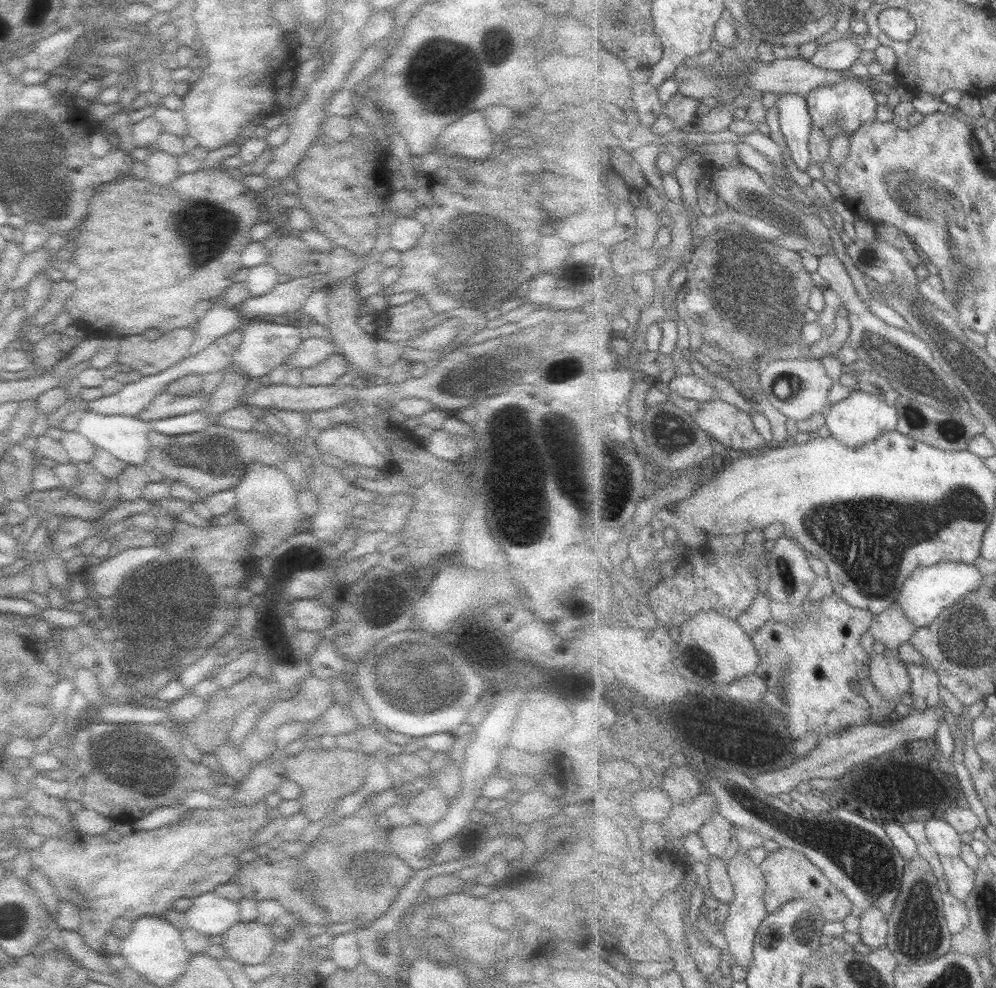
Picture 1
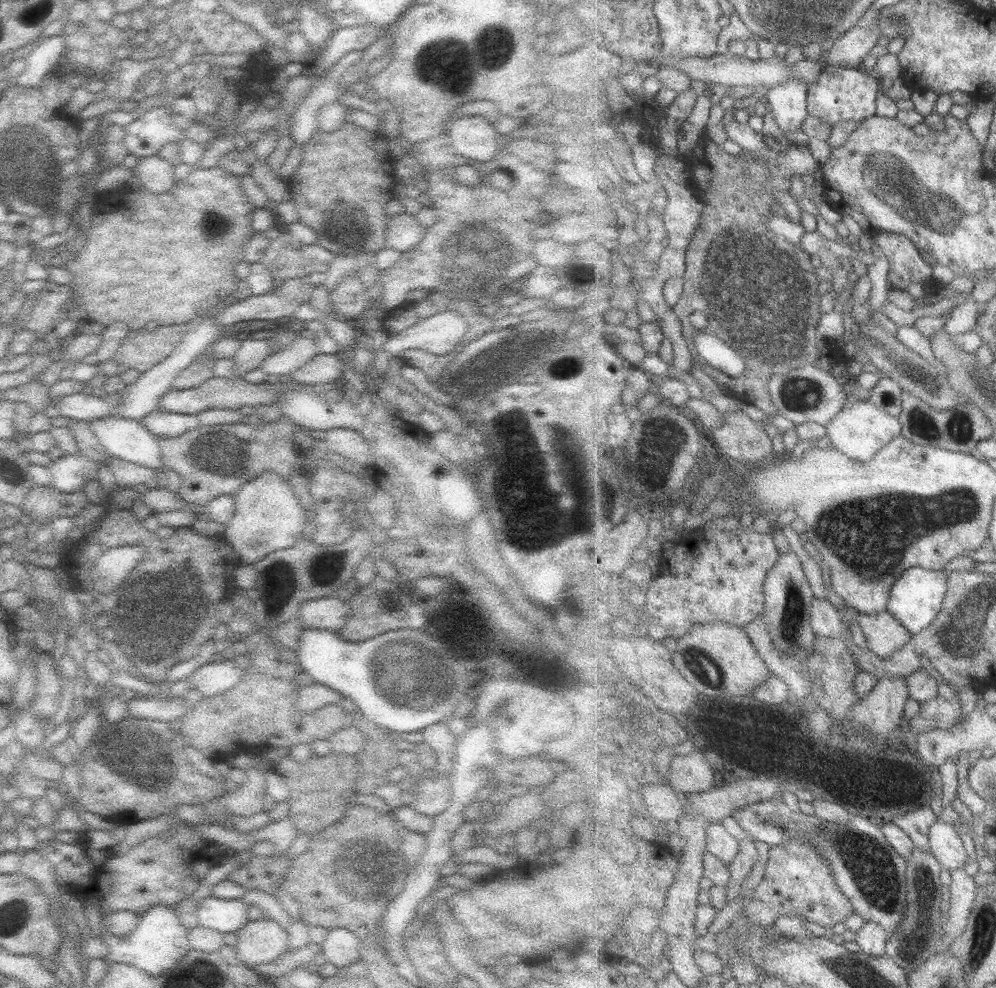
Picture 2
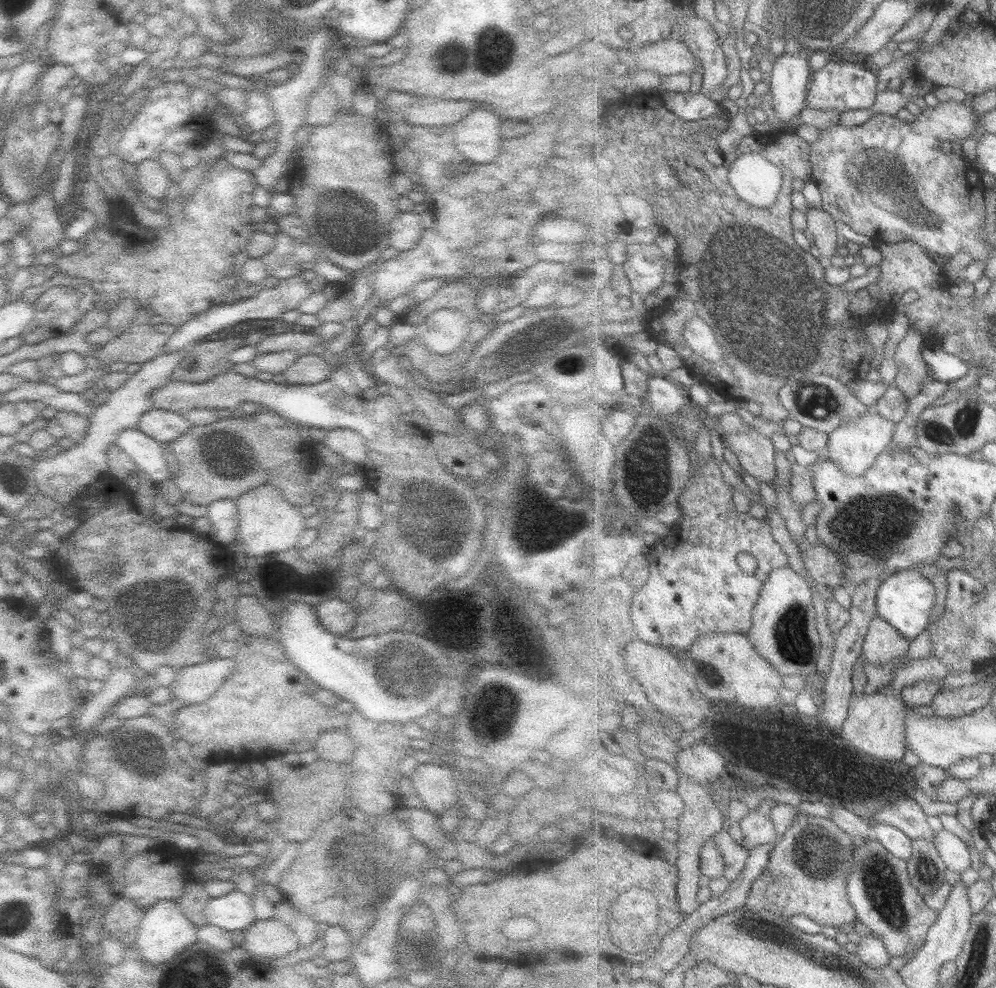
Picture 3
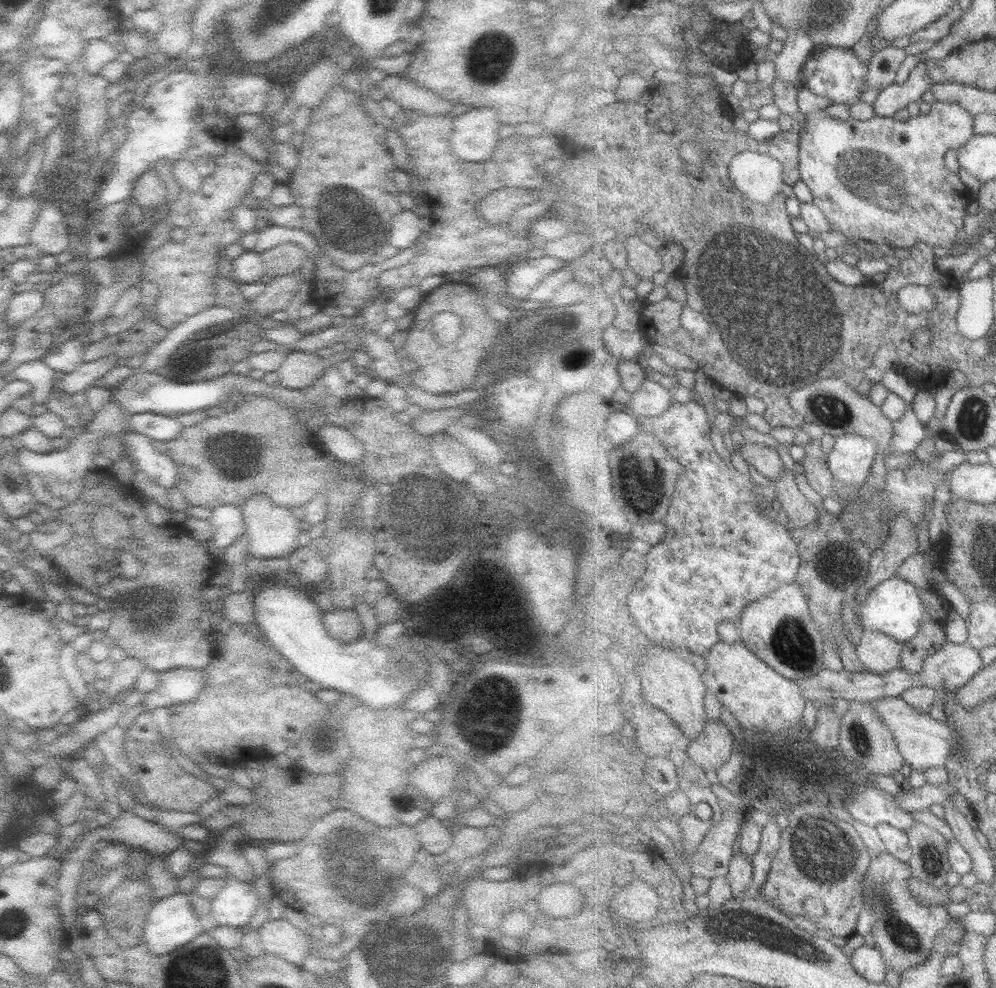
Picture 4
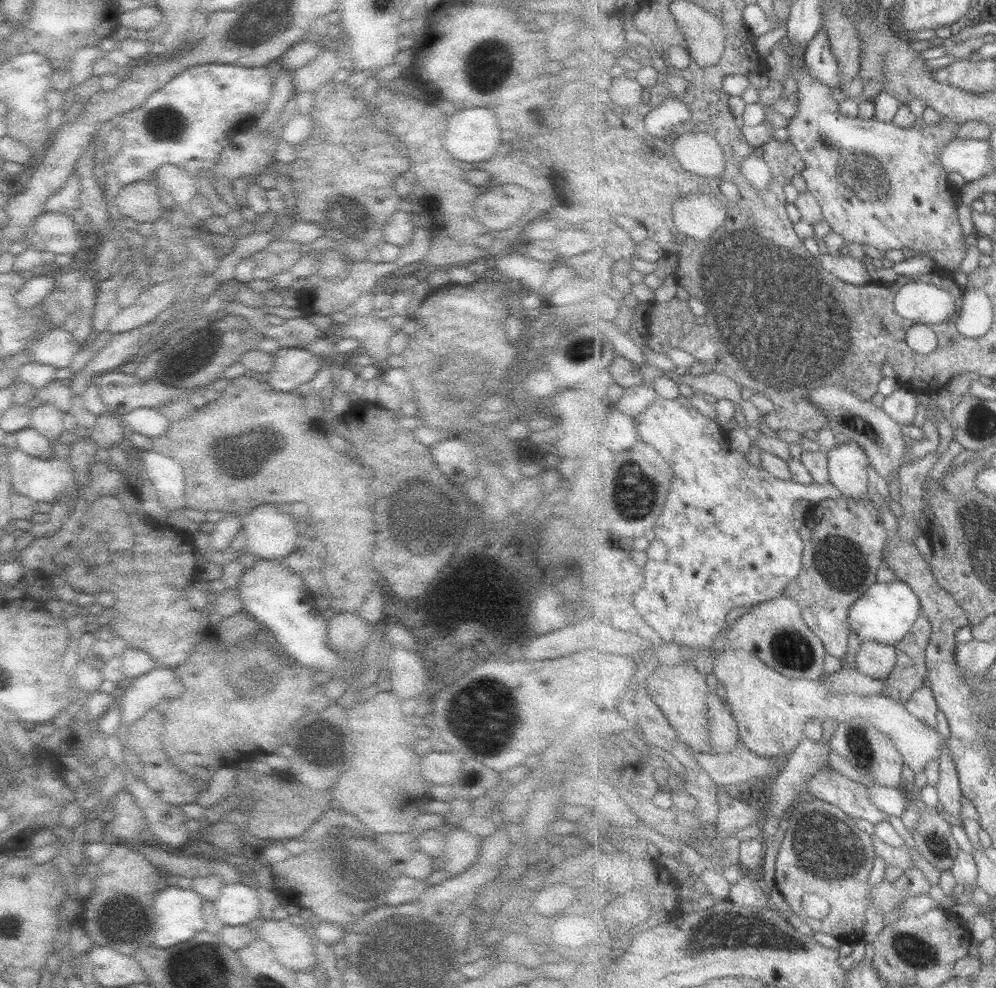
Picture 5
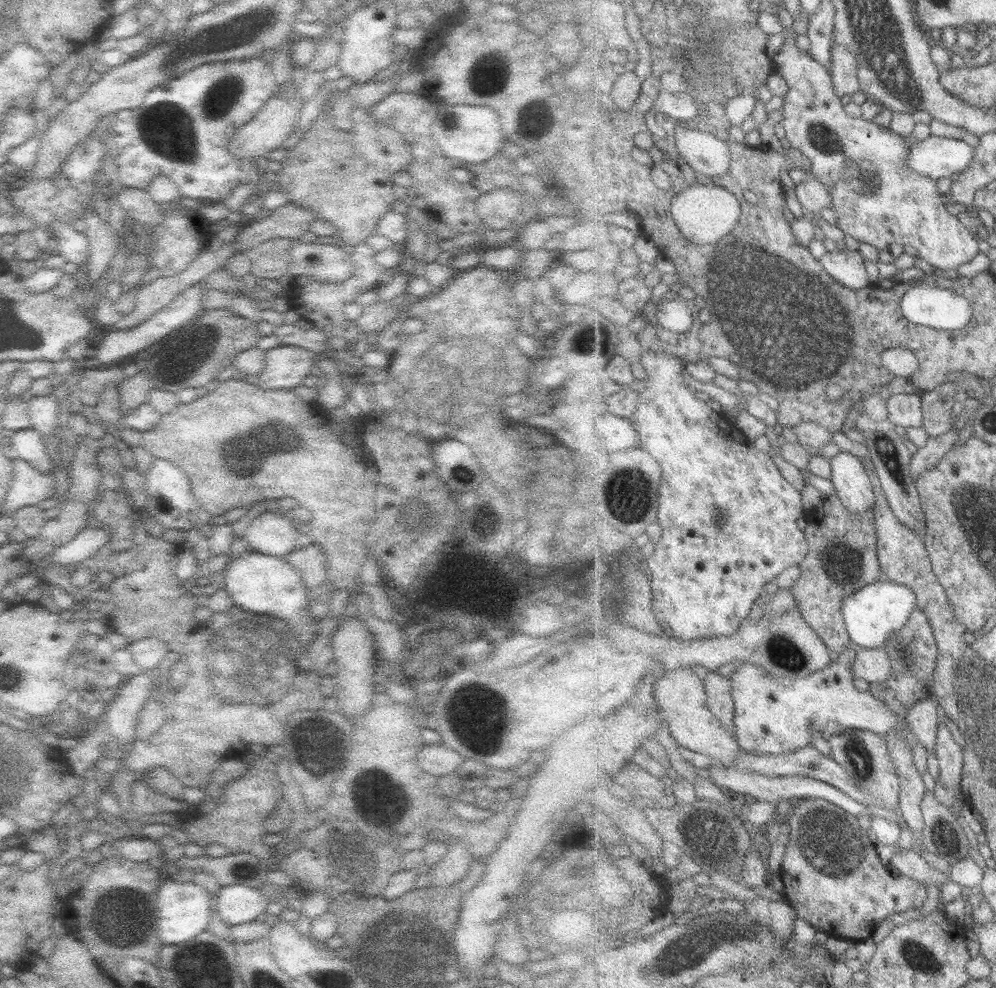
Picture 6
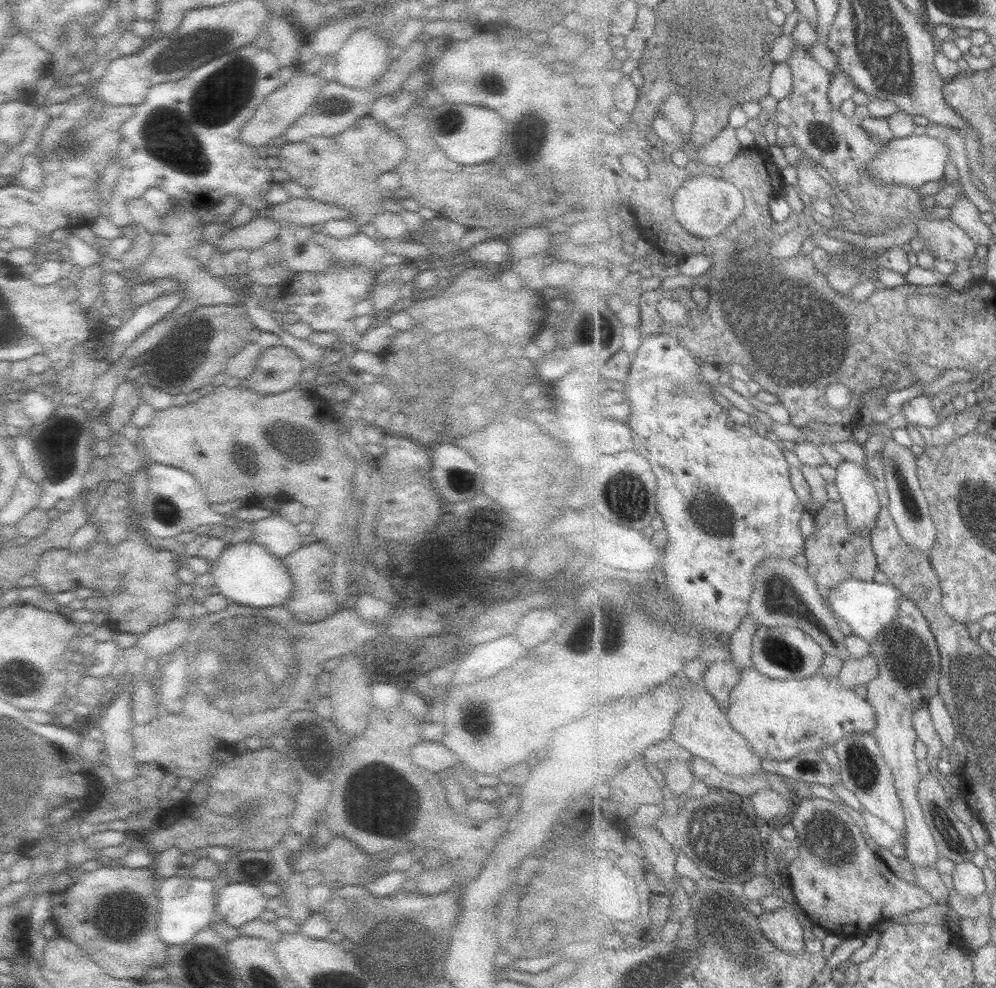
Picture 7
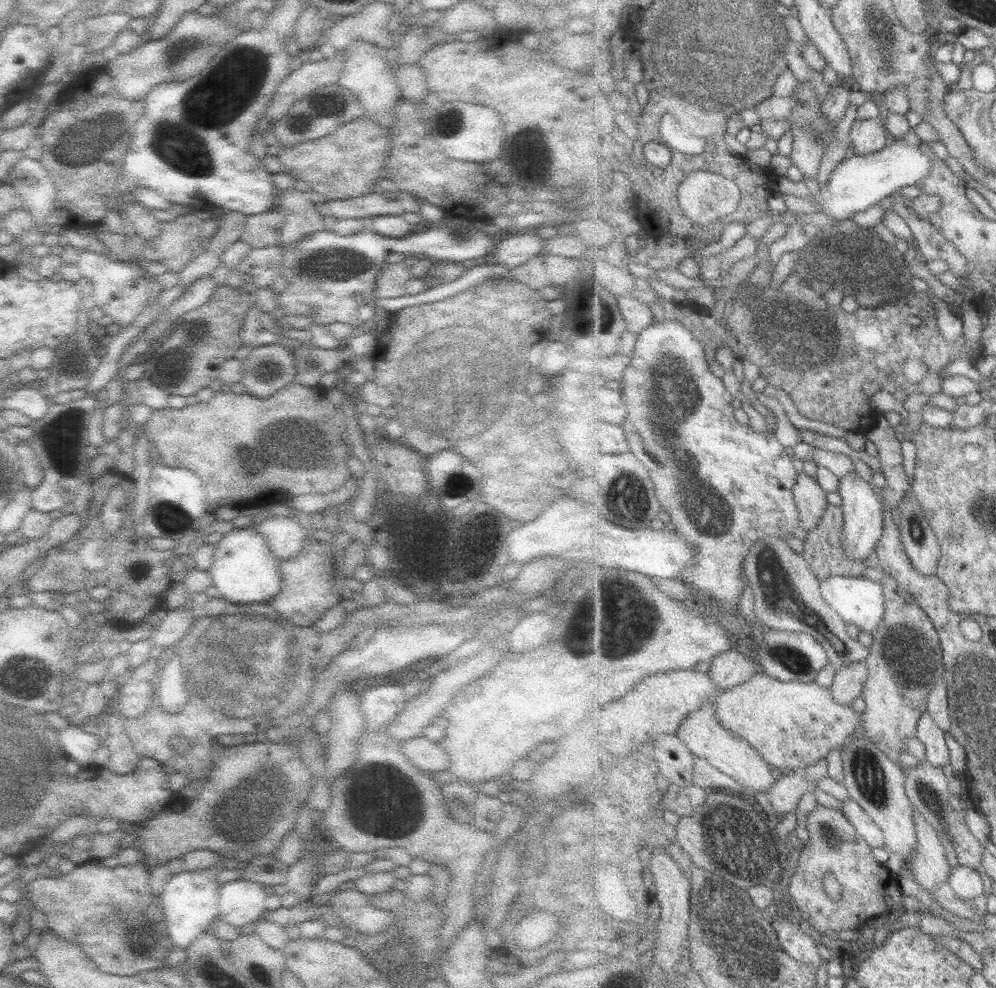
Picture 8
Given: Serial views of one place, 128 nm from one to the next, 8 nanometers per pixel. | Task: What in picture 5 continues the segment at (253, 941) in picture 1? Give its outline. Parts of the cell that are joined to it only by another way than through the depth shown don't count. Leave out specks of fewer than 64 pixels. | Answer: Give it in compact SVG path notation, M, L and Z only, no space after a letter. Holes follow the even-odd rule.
M267 920L259 926L259 936L267 940L272 950L278 953L279 963L283 966L290 966L296 971L313 966L313 945L301 926L293 926L289 920Z

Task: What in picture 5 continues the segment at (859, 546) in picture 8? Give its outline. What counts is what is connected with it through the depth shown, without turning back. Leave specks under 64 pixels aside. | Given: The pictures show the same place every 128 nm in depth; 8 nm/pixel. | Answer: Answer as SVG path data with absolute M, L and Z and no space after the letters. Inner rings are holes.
M859 443L836 445L828 451L830 482L853 500L870 498L872 487L867 476L869 456Z

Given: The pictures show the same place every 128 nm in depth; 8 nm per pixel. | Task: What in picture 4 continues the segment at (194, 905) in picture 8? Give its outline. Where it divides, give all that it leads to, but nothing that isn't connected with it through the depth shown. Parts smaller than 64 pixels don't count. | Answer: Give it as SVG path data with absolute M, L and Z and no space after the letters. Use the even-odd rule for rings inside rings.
M175 892L157 901L147 913L143 943L151 954L163 956L165 952L181 948L201 932L204 931L193 914L189 896Z

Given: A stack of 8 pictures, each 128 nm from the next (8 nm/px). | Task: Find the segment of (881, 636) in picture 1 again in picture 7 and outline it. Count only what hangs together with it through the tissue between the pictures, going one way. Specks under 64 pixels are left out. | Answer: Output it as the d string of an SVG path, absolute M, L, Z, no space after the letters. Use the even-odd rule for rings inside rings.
M870 652L863 658L847 659L843 662L841 671L837 674L841 685L851 690L857 686L868 686L879 676L880 666L874 654Z

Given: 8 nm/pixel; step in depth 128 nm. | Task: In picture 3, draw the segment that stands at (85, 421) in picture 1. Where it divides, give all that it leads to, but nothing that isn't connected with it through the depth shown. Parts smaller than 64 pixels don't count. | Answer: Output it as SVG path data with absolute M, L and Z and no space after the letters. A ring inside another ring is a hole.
M137 427L121 431L117 439L113 441L113 444L117 444L117 448L121 448L134 462L137 469L141 470L153 483L161 484L163 487L169 489L169 469L167 465L171 460L166 450L164 450L165 444L161 444L151 438L151 436L143 434Z

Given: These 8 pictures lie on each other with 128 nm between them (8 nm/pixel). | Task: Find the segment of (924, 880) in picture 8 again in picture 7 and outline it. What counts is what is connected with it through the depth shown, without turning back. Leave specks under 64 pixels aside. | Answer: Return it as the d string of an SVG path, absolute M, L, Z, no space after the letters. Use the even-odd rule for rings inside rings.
M907 595L900 598L899 612L896 620L889 626L883 629L882 635L877 637L875 642L872 642L872 654L877 659L880 666L879 676L867 686L866 699L872 703L876 712L876 727L872 730L873 736L876 737L882 755L891 767L897 792L904 806L906 818L906 857L911 862L914 869L931 869L942 858L939 852L939 847L935 836L933 836L931 827L927 822L924 810L917 796L917 787L923 776L917 770L917 755L915 745L919 738L914 725L914 716L917 710L925 708L928 705L931 697L935 697L939 693L939 678L942 673L942 662L940 657L940 649L936 636L932 631L932 626L929 624L927 617L922 610L911 600Z

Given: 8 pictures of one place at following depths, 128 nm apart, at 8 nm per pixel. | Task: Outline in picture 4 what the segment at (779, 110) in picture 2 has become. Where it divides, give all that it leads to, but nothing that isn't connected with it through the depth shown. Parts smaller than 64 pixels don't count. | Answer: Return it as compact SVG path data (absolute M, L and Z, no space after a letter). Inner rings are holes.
M801 28L788 32L782 50L773 56L776 76L799 88L804 85L801 82L803 78L801 68L817 50L817 45L808 34L809 31Z

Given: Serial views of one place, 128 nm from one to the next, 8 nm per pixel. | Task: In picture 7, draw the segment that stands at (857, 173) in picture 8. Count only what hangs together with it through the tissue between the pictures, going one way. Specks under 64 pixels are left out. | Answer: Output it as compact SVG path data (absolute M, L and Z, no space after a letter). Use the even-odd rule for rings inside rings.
M911 135L902 139L893 139L887 144L886 149L881 151L867 165L868 172L880 184L896 184L896 186L910 186L920 188L923 184L935 182L944 178L943 168L950 160L950 150L948 146L929 136Z

